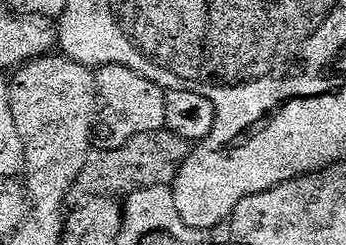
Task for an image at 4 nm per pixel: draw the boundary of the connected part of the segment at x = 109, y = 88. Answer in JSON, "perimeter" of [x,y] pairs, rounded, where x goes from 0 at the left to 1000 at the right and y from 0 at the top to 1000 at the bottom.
{"perimeter":[[[286,269],[277,286],[283,441],[272,506],[272,580],[286,612],[321,612],[370,588],[408,547],[480,527],[483,371],[367,269]]]}

